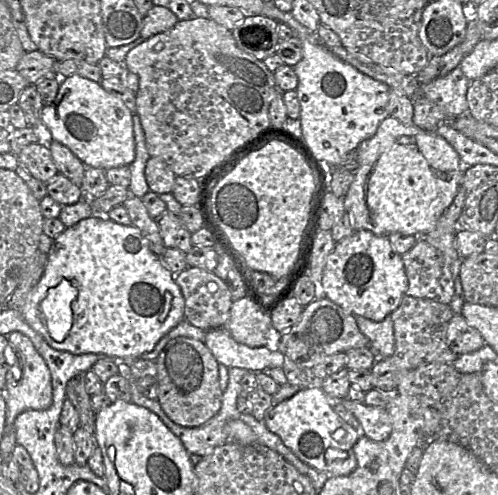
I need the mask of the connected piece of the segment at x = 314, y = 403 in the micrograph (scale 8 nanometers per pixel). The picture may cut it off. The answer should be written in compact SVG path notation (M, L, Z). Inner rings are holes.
M321 388L300 389L289 399L271 407L264 424L301 461L325 472L328 478L349 475L357 466L353 446L359 434L335 413Z

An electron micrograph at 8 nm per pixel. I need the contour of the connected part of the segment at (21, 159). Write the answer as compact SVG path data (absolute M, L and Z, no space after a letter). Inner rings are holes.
M38 143L25 146L17 155L17 160L32 177L43 183L58 173L50 150Z

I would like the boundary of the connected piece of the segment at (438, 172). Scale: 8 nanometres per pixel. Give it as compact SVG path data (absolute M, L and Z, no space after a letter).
M392 117L385 118L376 133L359 145L357 161L358 169L344 197L344 206L353 221L354 232L369 230L375 235L403 233L419 237L433 230L462 187L466 170L458 153L443 137L415 125L403 125Z

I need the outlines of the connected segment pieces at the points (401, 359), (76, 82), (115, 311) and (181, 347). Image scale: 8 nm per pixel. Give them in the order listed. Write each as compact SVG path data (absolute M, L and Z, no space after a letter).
M405 295L399 307L389 316L394 324L395 350L385 359L378 359L371 368L372 385L385 393L397 393L401 379L411 370L430 363L453 365L459 356L447 344L447 327L454 316L450 303Z
M61 77L54 102L42 109L41 122L50 130L53 140L66 146L85 167L107 170L129 166L135 159L132 112L120 98L88 78Z
M106 217L83 219L59 234L49 253L45 271L20 309L27 323L53 349L79 354L105 354L137 358L154 349L157 342L184 317L184 298L174 276L148 247L140 230Z
M178 336L171 339L154 361L157 370L157 401L165 415L176 425L193 428L206 423L222 406L219 363L204 342Z

